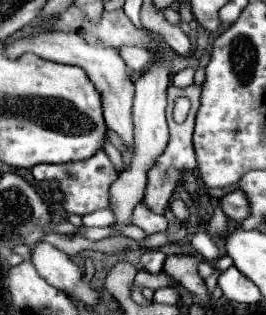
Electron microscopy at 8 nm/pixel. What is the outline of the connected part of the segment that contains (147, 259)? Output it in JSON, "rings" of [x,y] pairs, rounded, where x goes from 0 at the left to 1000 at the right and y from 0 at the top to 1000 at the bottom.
{"rings":[[[545,794],[545,806],[530,813],[523,851],[560,863],[560,870],[598,870],[613,857],[613,832],[620,832],[620,806],[598,794]]]}

